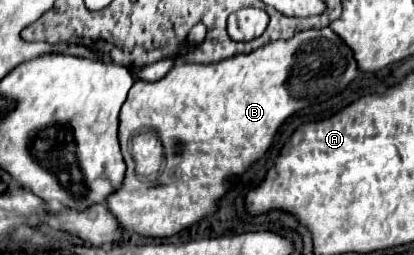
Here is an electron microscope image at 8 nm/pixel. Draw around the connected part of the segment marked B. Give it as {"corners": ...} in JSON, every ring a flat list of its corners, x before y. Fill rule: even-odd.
{"corners":[[323,27,299,31,291,39,277,39,251,53,227,57,217,63,181,63,159,81,137,79,119,113,119,141,123,151,127,151,129,137,137,129,157,129,167,151,165,167,157,179,159,187,153,187,153,183,139,183,133,175,133,167,127,167,121,187,105,199,105,207,125,231,143,237,171,237,179,233,217,209,217,201,225,193,225,177,243,173,255,159,259,159,273,143,279,125,289,115,317,103,327,91,345,89,357,73,353,51,329,27]]}

